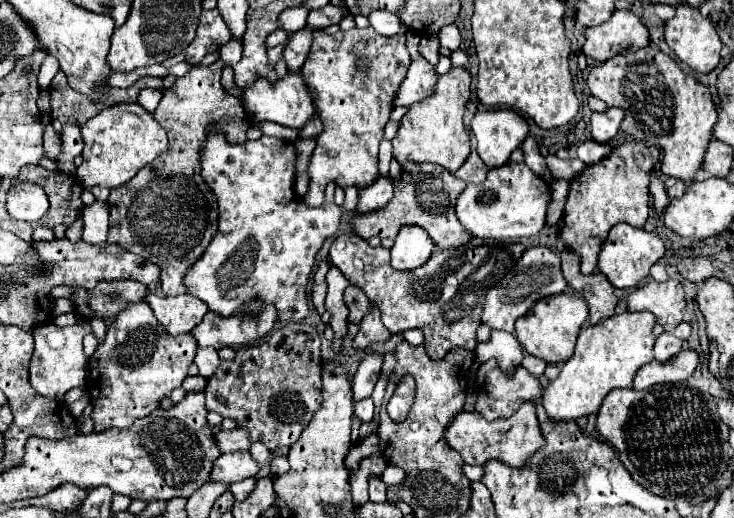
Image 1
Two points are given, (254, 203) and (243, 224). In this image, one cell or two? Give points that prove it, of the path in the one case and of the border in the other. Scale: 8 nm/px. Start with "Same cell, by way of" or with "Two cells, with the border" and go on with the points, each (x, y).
Same cell, by way of (248, 215)

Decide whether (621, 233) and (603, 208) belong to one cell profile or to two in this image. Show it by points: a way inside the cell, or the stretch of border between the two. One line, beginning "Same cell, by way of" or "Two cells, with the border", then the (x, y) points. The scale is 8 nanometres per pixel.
Two cells, with the border (597, 269), (599, 253), (605, 244), (610, 230), (616, 224), (628, 223), (630, 226), (644, 228)

